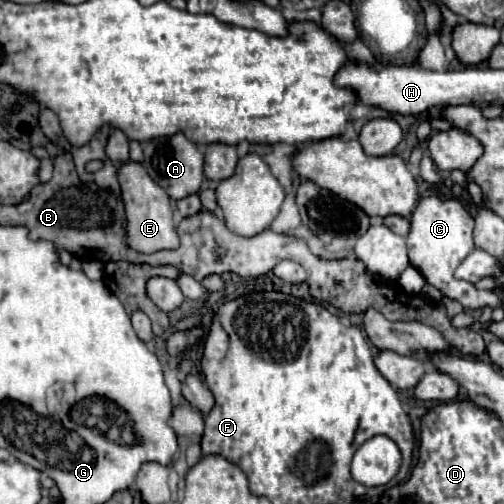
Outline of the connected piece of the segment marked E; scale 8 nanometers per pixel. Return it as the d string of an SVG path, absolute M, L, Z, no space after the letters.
M127 163L119 167L119 183L127 213L127 245L141 253L153 253L161 249L177 249L179 235L173 221L173 209L169 203L169 195L149 179L147 171L139 163Z

